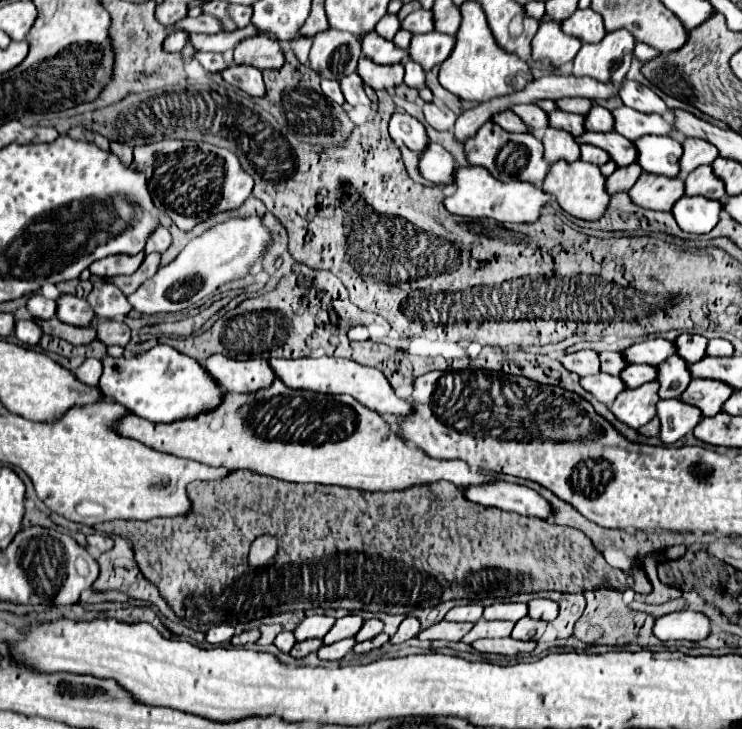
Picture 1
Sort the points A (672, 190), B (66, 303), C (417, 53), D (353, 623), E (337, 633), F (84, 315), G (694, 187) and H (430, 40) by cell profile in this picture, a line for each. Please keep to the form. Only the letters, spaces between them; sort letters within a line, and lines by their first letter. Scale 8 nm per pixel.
A
B F
C H
D E
G

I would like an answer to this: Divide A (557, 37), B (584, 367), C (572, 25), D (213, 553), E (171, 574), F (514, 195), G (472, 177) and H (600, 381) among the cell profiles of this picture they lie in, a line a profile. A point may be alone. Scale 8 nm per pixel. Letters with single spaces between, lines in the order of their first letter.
A
B
C
D E
F G
H

